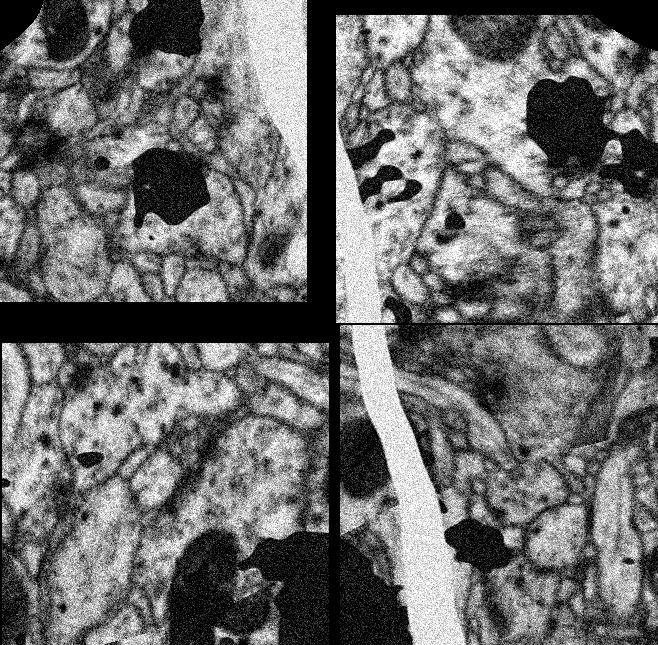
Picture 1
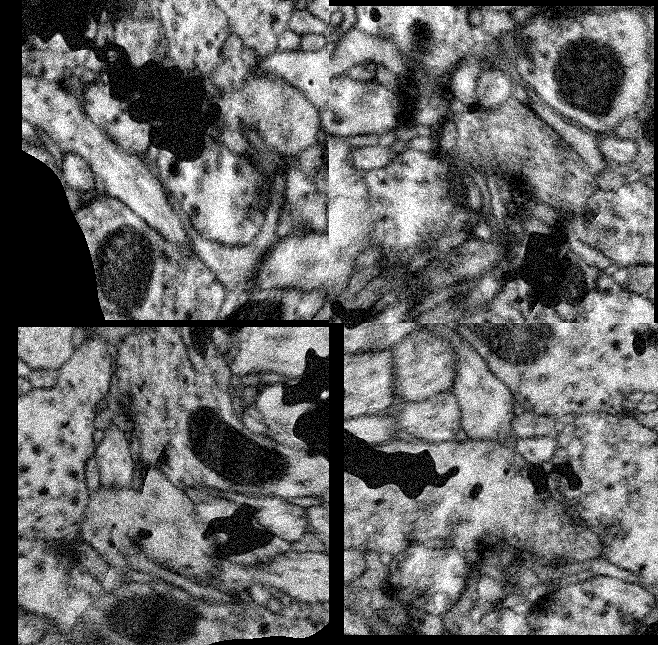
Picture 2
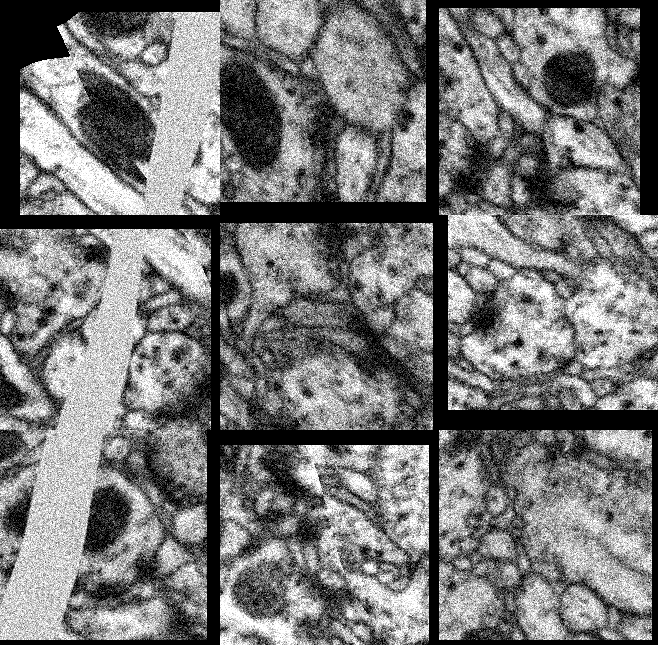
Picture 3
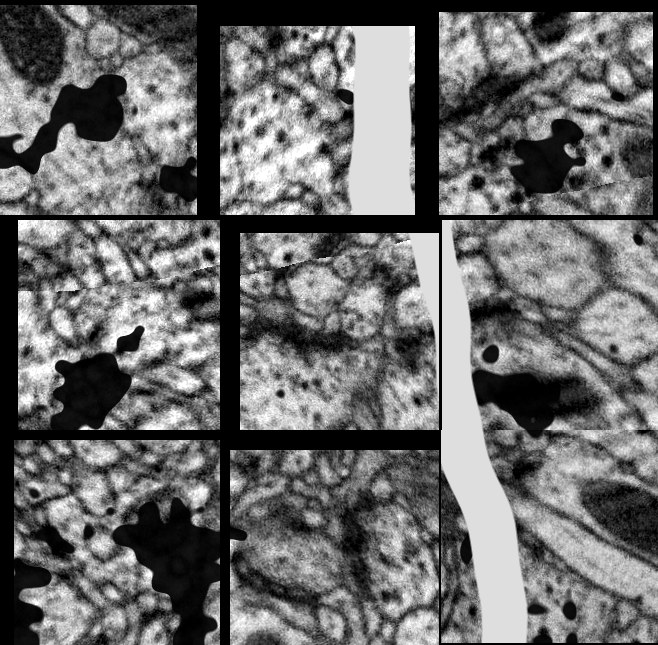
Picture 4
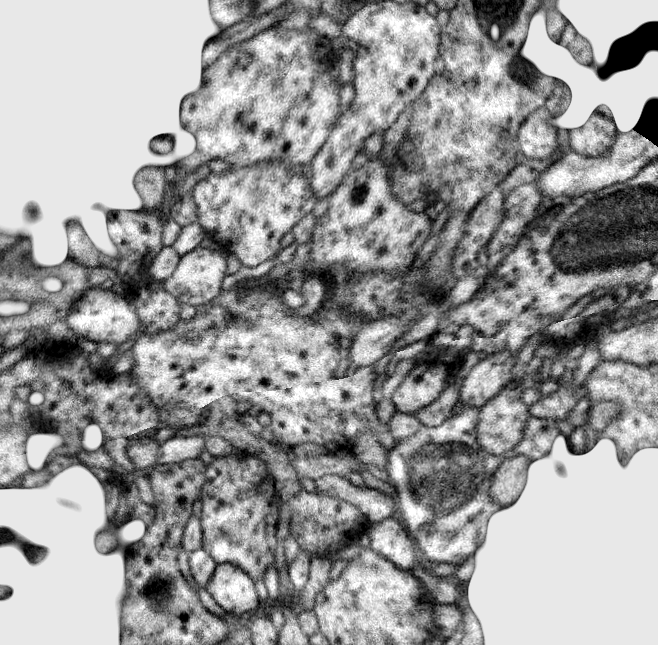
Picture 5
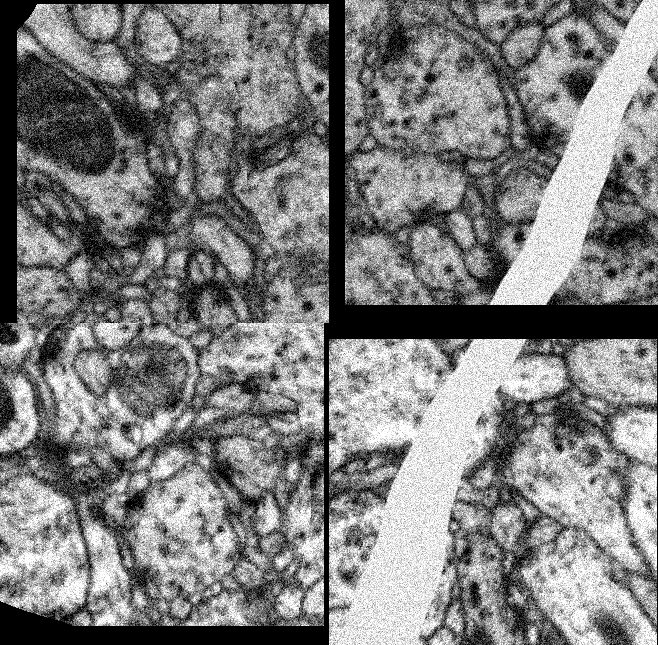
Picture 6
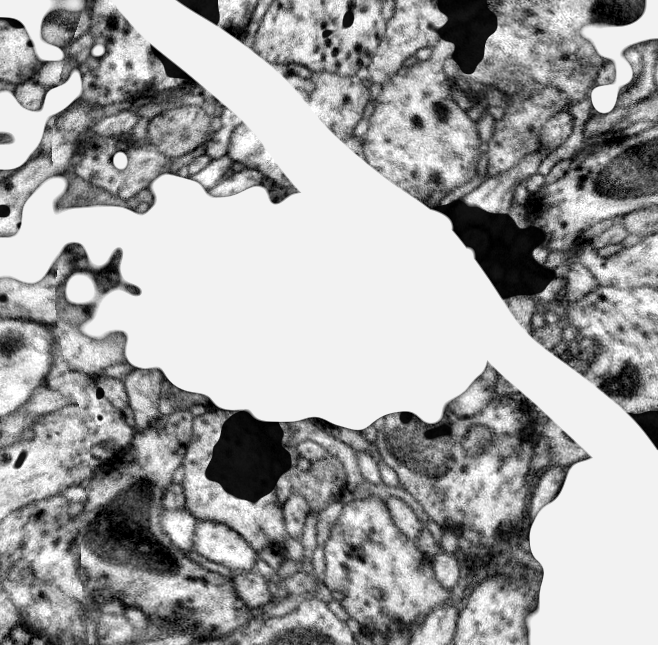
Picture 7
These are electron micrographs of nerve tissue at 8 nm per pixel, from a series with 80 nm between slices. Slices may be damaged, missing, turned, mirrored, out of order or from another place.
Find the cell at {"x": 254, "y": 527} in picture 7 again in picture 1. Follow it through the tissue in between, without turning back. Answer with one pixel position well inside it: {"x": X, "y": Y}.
{"x": 525, "y": 484}

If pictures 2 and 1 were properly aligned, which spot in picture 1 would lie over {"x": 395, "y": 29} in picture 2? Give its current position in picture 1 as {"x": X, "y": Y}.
{"x": 605, "y": 228}

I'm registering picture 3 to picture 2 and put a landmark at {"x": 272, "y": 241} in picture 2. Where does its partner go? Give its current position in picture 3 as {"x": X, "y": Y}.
{"x": 556, "y": 155}

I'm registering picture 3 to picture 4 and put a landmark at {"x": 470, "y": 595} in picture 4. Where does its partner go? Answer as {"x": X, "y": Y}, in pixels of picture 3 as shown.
{"x": 72, "y": 301}

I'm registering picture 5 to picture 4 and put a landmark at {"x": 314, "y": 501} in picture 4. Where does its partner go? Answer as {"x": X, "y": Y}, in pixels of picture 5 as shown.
{"x": 295, "y": 461}

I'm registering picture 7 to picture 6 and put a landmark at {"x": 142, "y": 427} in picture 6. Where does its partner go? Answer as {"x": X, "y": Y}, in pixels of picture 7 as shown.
{"x": 424, "y": 485}

